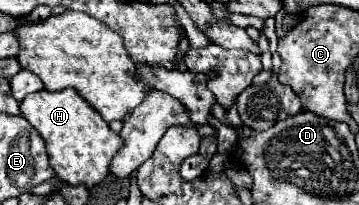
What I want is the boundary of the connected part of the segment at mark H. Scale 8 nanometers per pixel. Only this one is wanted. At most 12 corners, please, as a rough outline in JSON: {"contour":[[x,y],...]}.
{"contour":[[76,89],[38,91],[20,111],[50,167],[90,189],[122,145]]}

